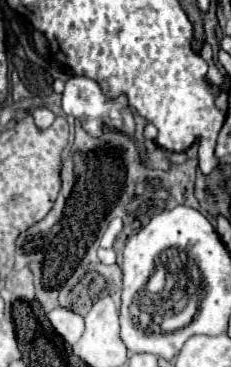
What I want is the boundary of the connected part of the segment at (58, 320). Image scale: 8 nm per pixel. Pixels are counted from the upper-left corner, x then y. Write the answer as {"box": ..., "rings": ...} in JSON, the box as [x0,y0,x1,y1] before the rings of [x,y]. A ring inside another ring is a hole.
{"box":[48,307,84,345],"rings":[[[56,307],[48,313],[48,319],[50,319],[52,327],[56,329],[56,333],[62,335],[68,345],[74,345],[84,333],[84,319],[68,309]]]}

